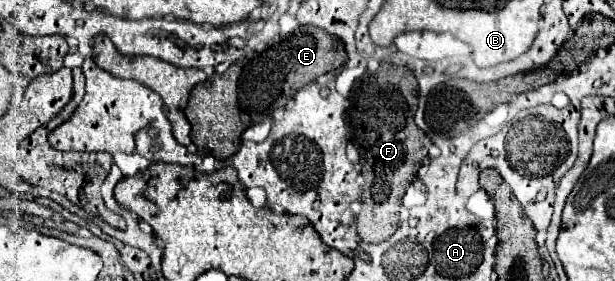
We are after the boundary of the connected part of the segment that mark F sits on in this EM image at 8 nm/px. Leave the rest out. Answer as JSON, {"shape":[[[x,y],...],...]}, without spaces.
{"shape":[[[381,62],[377,72],[355,82],[347,98],[349,136],[359,148],[361,174],[365,178],[361,192],[363,208],[357,216],[357,232],[363,242],[383,242],[399,228],[401,198],[427,158],[431,140],[413,120],[417,110],[417,96],[411,94],[413,88],[415,76],[409,68]]]}

